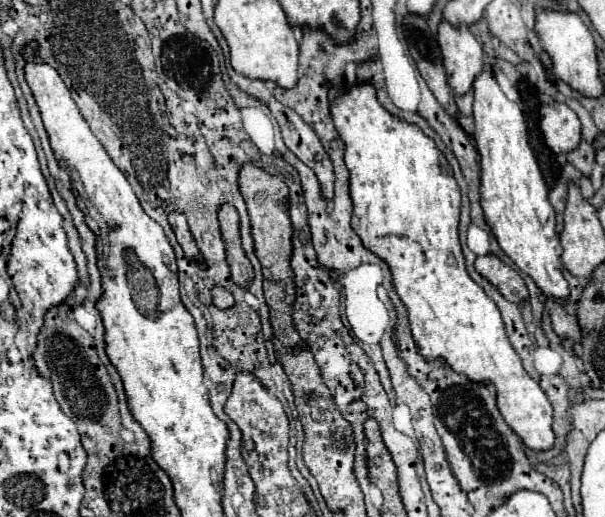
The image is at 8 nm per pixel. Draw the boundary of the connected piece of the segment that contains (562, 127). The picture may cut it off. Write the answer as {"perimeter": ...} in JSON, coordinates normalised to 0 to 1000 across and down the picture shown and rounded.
{"perimeter":[[[937,203],[894,207],[894,253],[911,292],[940,296],[960,277],[960,234]]]}

